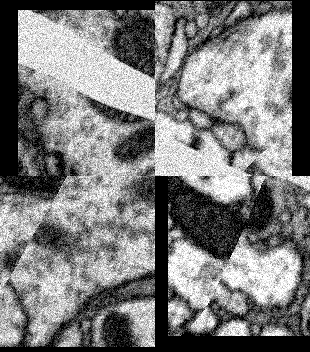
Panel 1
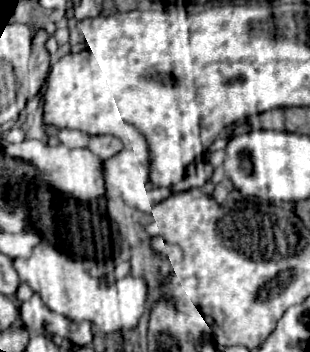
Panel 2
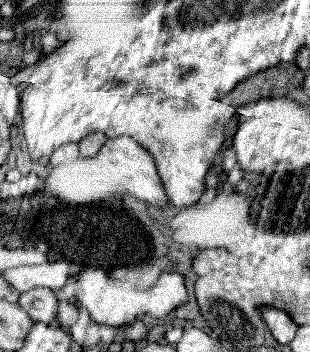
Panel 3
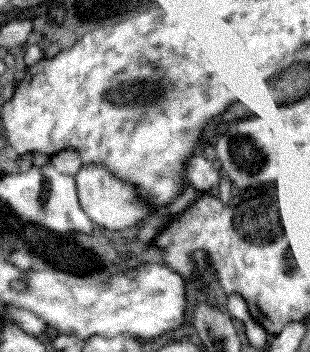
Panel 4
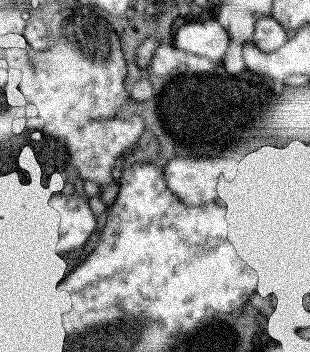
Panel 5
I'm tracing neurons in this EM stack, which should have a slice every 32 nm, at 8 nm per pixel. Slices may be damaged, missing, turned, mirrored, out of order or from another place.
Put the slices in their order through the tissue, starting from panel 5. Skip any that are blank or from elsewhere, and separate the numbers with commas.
5, 3, 2, 1, 4

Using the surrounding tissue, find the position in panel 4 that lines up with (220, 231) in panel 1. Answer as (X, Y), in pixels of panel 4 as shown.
(71, 255)

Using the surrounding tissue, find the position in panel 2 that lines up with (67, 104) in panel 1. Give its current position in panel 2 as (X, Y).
(201, 251)

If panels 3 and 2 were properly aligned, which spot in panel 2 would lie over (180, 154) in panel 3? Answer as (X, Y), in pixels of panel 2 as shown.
(172, 139)

